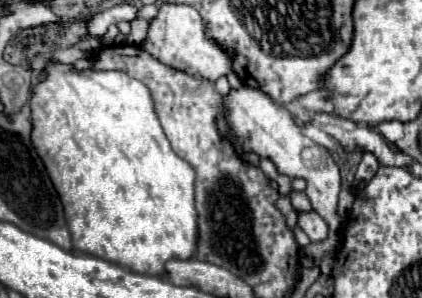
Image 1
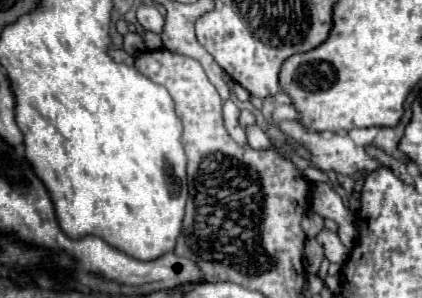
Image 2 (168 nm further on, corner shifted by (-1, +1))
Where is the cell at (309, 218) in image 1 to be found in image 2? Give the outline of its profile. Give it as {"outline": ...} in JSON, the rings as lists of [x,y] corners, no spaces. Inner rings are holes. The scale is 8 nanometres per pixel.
{"outline":[[[322,230],[322,232],[316,236],[316,240],[322,244],[324,256],[326,256],[330,262],[334,262],[334,264],[344,264],[344,262],[346,262],[350,250],[340,242],[340,238],[338,238],[334,232]]]}

